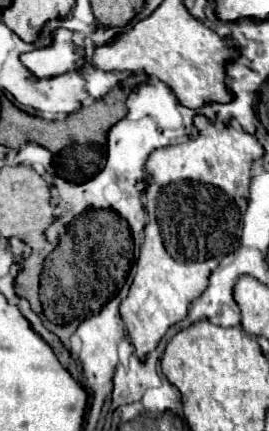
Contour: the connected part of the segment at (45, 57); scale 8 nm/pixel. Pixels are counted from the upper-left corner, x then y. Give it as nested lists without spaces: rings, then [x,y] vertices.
[[[59,28],[53,34],[53,44],[49,48],[39,48],[21,56],[21,62],[37,76],[51,78],[63,72],[75,70],[81,50],[73,44],[73,32]]]

